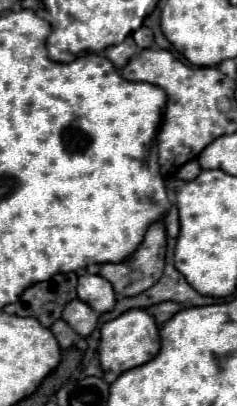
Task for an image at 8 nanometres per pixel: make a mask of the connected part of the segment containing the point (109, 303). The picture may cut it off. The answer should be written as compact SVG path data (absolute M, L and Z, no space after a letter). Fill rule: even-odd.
M84 274L78 278L78 298L86 304L90 304L98 314L102 312L110 312L114 310L116 304L116 294L112 284L102 278L102 276L92 276L92 274Z

